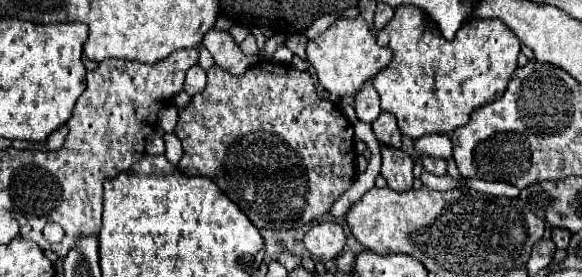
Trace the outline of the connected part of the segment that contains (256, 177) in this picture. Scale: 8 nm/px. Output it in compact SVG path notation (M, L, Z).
M261 60L241 76L233 76L233 74L221 70L219 66L209 68L207 70L207 86L205 86L205 90L201 94L191 96L191 102L179 114L179 120L177 120L177 126L175 126L175 136L183 144L183 156L181 156L179 164L177 164L177 168L187 176L205 176L205 178L213 180L219 186L219 190L231 202L235 202L247 214L247 218L253 222L253 226L257 226L259 230L261 228L271 228L271 230L303 228L309 222L319 220L323 214L329 212L333 202L355 180L355 156L357 156L357 152L353 150L353 126L347 122L347 118L343 118L341 110L333 102L329 102L329 100L325 100L325 98L321 98L317 94L313 78L309 76L309 72L301 72L301 70L293 68L291 64L279 64L279 62L273 62L273 60Z

